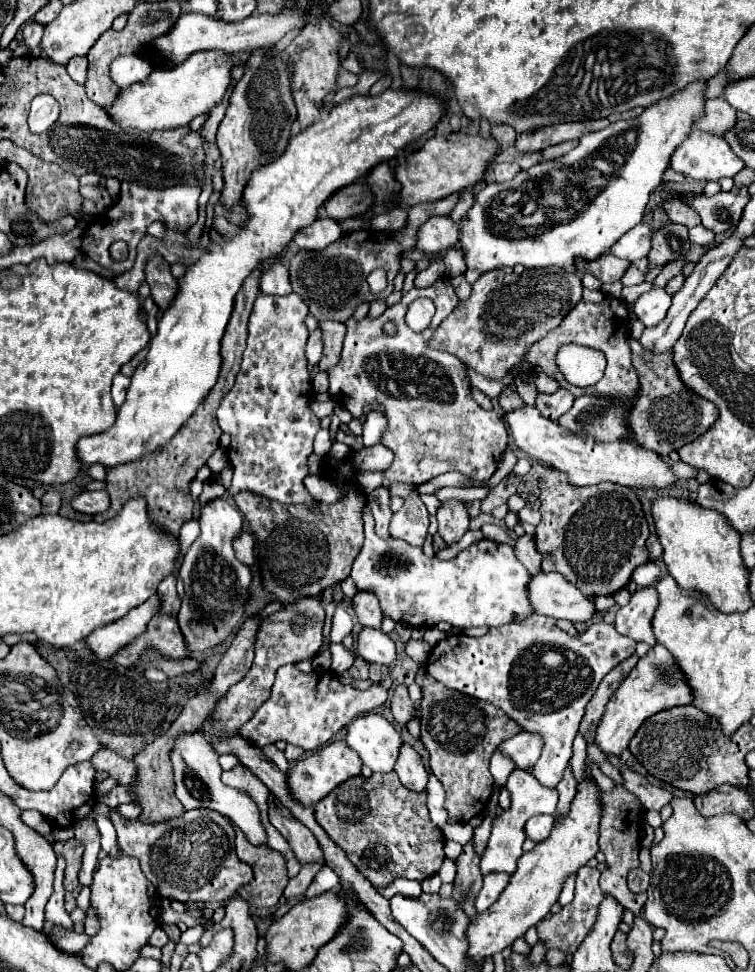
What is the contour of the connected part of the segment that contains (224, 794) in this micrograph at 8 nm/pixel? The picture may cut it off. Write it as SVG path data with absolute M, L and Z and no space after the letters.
M183 732L181 736L177 736L173 752L169 756L171 756L173 772L175 772L175 790L177 790L175 794L187 810L191 810L191 808L215 810L215 812L231 818L245 832L245 836L251 844L267 842L265 830L259 820L257 804L245 792L229 788L221 782L221 766L217 762L219 754L211 748L211 744L207 744L207 740L203 738L201 732Z

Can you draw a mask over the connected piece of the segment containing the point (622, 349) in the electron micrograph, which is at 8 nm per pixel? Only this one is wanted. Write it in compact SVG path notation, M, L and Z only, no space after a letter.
M581 300L571 312L569 316L557 326L557 330L549 332L543 340L539 340L537 344L533 344L525 356L525 360L529 360L535 368L541 368L543 372L555 376L557 372L557 348L565 346L565 344L581 344L581 346L589 346L589 348L595 348L595 350L601 350L607 358L607 370L605 370L605 376L589 386L589 388L577 388L571 384L571 388L567 388L571 394L575 396L585 396L585 394L605 394L605 396L613 396L615 402L621 402L621 400L627 400L627 396L633 396L639 388L639 380L637 380L637 372L631 364L631 350L629 350L629 344L627 344L627 338L629 338L629 328L625 324L623 318L619 318L617 314L629 314L627 312L627 306L623 300L603 300L599 304L593 304L593 302L585 302Z

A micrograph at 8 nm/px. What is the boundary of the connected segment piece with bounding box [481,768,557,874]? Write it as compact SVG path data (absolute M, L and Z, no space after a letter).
M519 768L513 770L509 774L505 788L511 794L511 806L507 810L503 810L503 814L493 816L491 838L487 842L487 850L481 856L481 872L483 874L489 874L489 872L513 874L517 868L517 858L523 854L525 822L535 814L547 814L549 810L557 808L557 788L545 788L543 784L537 784L537 780L533 780L533 774L529 774L527 770L519 770Z

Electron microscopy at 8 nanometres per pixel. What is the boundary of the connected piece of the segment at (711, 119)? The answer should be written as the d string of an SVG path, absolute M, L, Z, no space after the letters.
M719 96L715 100L707 100L705 116L695 124L695 128L721 136L735 124L735 120L737 120L737 112L725 102L723 96Z

